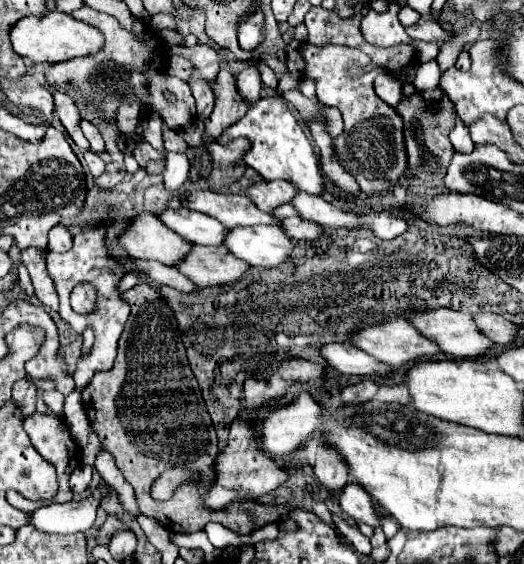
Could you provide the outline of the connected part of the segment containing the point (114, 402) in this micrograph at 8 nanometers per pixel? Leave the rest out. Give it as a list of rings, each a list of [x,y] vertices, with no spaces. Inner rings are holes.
[[[145,281],[125,291],[123,299],[131,305],[131,315],[119,339],[115,365],[107,373],[95,373],[81,397],[83,409],[101,441],[101,447],[115,457],[117,469],[135,489],[139,511],[161,523],[171,533],[195,533],[209,521],[215,521],[237,535],[247,535],[253,531],[255,523],[261,523],[261,527],[277,523],[291,511],[289,507],[267,505],[257,499],[243,499],[239,505],[229,503],[223,509],[209,509],[203,505],[203,495],[217,477],[215,459],[219,447],[199,383],[185,355],[175,313],[173,309],[151,309],[169,305],[159,289]],[[173,467],[199,473],[199,485],[183,483],[175,489],[169,501],[151,499],[149,493],[153,481]]]

